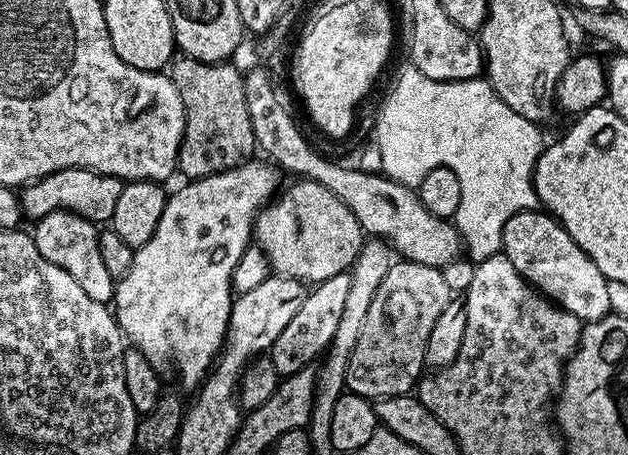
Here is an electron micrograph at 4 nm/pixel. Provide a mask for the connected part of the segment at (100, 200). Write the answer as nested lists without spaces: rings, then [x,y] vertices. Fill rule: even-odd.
[[[92,169],[55,171],[20,190],[21,211],[26,218],[33,217],[32,219],[68,211],[86,217],[88,221],[94,223],[109,223],[115,215],[115,202],[119,200],[122,184],[119,178],[107,177],[104,173],[94,173]]]

